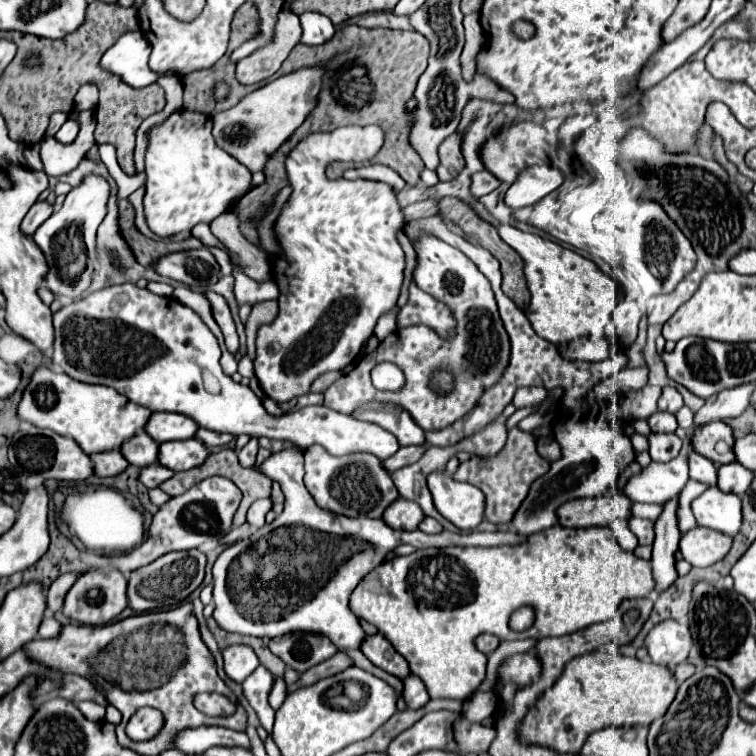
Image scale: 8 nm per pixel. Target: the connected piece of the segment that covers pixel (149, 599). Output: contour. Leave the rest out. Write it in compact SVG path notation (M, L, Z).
M200 550L170 552L170 554L160 556L158 560L150 562L148 566L142 566L130 574L130 578L128 578L128 606L134 612L176 608L202 584L204 566L206 566L206 556Z

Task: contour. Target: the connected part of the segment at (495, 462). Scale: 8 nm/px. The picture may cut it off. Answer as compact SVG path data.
M518 426L508 432L508 442L504 450L496 456L472 456L468 462L462 462L458 470L452 474L458 482L468 482L484 492L484 518L494 524L508 524L518 506L528 496L528 486L548 472L548 460L536 452L536 436L532 432L524 432Z

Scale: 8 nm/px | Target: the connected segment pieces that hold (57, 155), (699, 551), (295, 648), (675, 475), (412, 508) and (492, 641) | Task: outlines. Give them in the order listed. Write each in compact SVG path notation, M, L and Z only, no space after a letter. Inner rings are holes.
M82 110L74 112L78 124L80 124L80 134L74 144L62 146L54 136L46 136L40 142L40 158L44 164L44 172L48 176L62 176L70 170L74 170L80 160L86 156L86 152L96 144L94 142L94 128L96 128L96 114L94 110Z
M696 526L686 534L682 534L680 552L682 552L682 558L692 566L710 566L722 560L722 556L726 556L726 552L730 550L730 544L732 544L730 536L716 532L712 528Z
M294 632L280 638L272 638L268 646L286 666L296 670L298 674L332 658L338 652L330 638L306 632Z
M690 440L684 442L684 448L680 456L676 456L670 462L650 462L646 468L640 468L640 472L632 474L622 488L614 486L614 494L624 494L632 502L652 502L652 504L666 504L666 500L672 500L676 494L682 492L688 470L686 470L686 456L692 452Z
M398 498L386 508L382 520L394 530L416 530L418 524L422 522L422 516L424 514L422 508L418 508L418 504Z
M480 634L480 636L474 640L474 644L476 644L476 648L478 648L480 652L490 654L490 652L494 652L494 650L498 648L500 640L498 640L494 634Z

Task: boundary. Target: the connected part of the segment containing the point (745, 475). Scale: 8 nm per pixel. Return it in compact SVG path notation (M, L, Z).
M730 462L730 464L718 466L718 484L716 486L722 492L732 492L732 494L740 496L742 492L746 492L752 478L754 478L754 474L748 468L742 468L742 464L738 464L738 462Z

